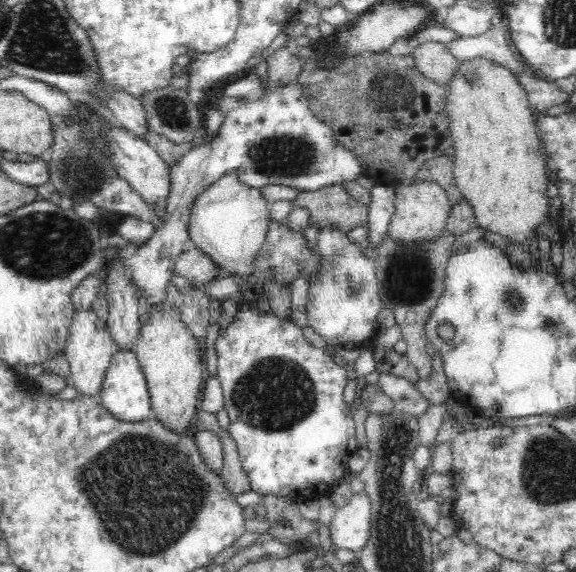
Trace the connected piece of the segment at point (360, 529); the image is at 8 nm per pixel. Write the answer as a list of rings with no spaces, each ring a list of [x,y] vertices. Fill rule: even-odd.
[[[365,491],[354,493],[347,504],[336,510],[329,524],[330,538],[336,548],[360,553],[369,539],[371,502]]]

